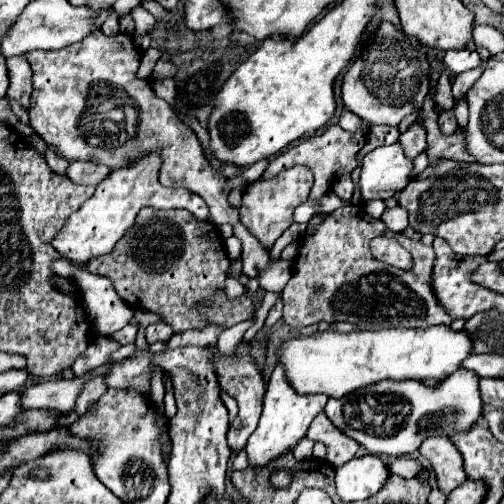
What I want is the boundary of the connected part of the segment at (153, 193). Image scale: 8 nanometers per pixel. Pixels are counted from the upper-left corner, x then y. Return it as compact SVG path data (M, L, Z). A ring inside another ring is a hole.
M149 152L135 162L129 162L127 168L111 170L111 174L97 184L95 194L73 214L69 216L65 228L61 234L53 240L53 246L67 256L69 260L75 262L89 262L91 258L99 254L107 254L113 250L117 240L135 224L135 218L141 208L151 206L155 210L161 208L185 208L197 220L207 220L209 218L209 206L201 196L183 190L183 188L165 188L159 184L159 172L161 168L161 154L159 152Z

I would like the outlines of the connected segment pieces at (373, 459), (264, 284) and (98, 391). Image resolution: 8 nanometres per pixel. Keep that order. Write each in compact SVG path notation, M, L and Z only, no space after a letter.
M363 454L337 468L337 476L335 476L337 494L345 502L365 500L377 494L387 484L389 474L391 472L387 464L379 456Z
M279 258L279 262L269 262L265 270L261 270L259 274L259 286L265 290L273 290L273 292L281 292L287 284L287 280L291 278L291 262Z
M105 375L96 377L92 381L88 382L81 391L79 398L77 398L75 412L79 415L85 414L89 406L93 402L96 402L107 389L108 387Z

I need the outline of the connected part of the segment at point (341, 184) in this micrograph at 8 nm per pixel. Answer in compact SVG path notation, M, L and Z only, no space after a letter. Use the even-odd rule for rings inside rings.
M343 174L335 184L333 184L333 192L339 196L339 198L351 198L353 194L353 182L351 182L351 176L349 174Z

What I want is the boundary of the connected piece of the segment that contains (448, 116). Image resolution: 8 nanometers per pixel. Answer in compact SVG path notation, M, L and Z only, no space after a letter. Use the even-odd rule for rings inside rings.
M453 110L443 111L438 117L438 125L443 134L451 135L457 128L457 120L455 118Z

